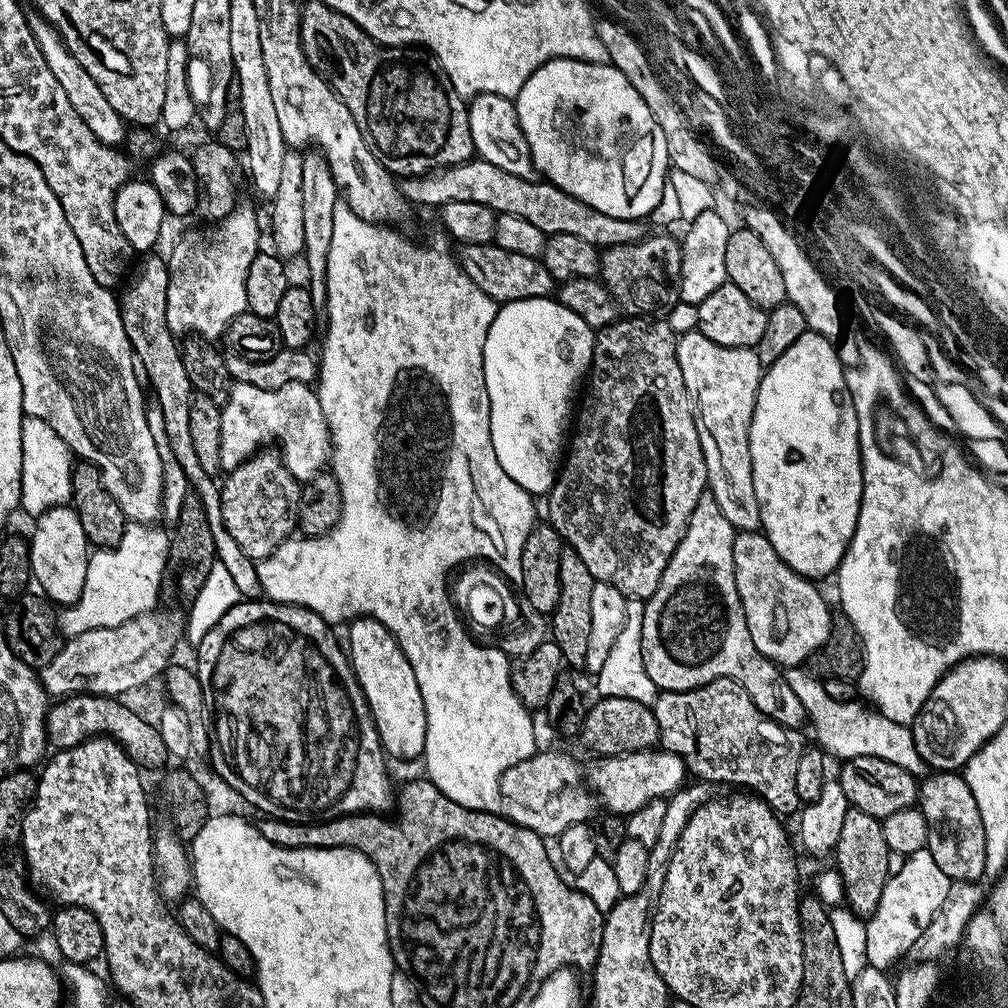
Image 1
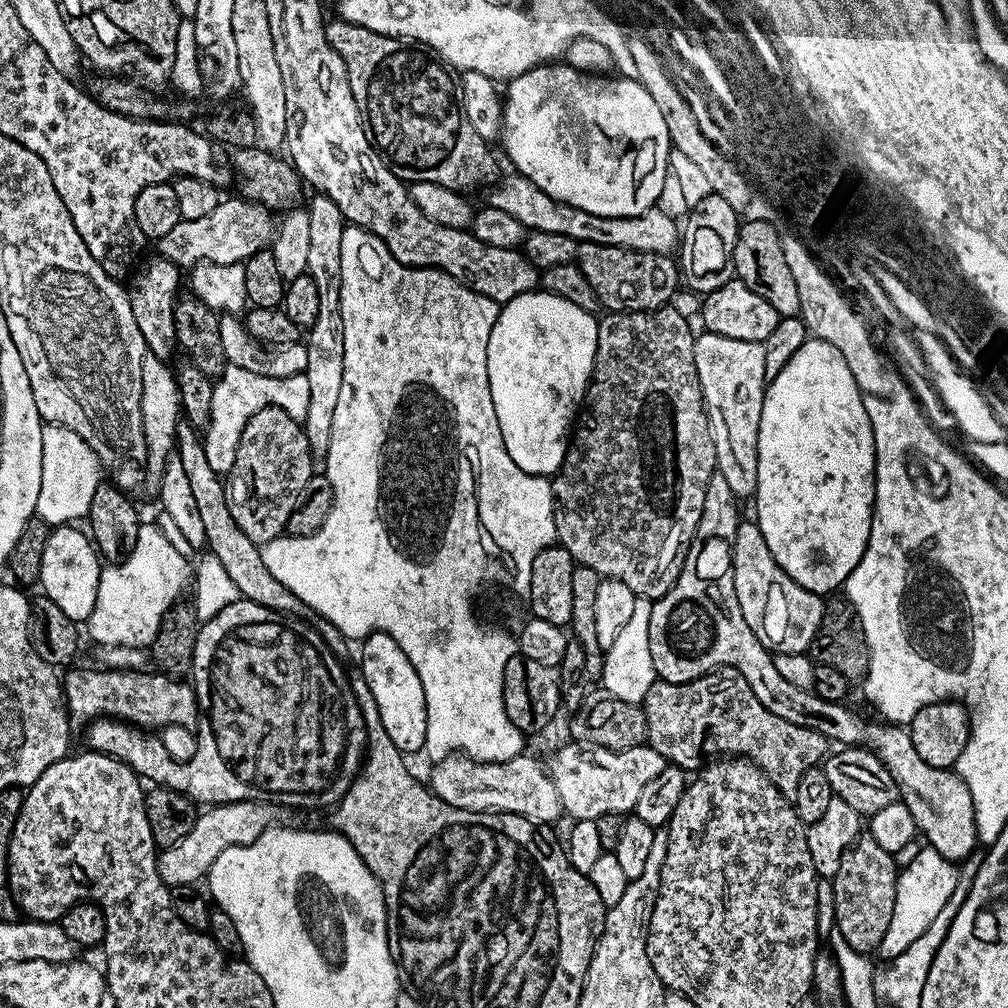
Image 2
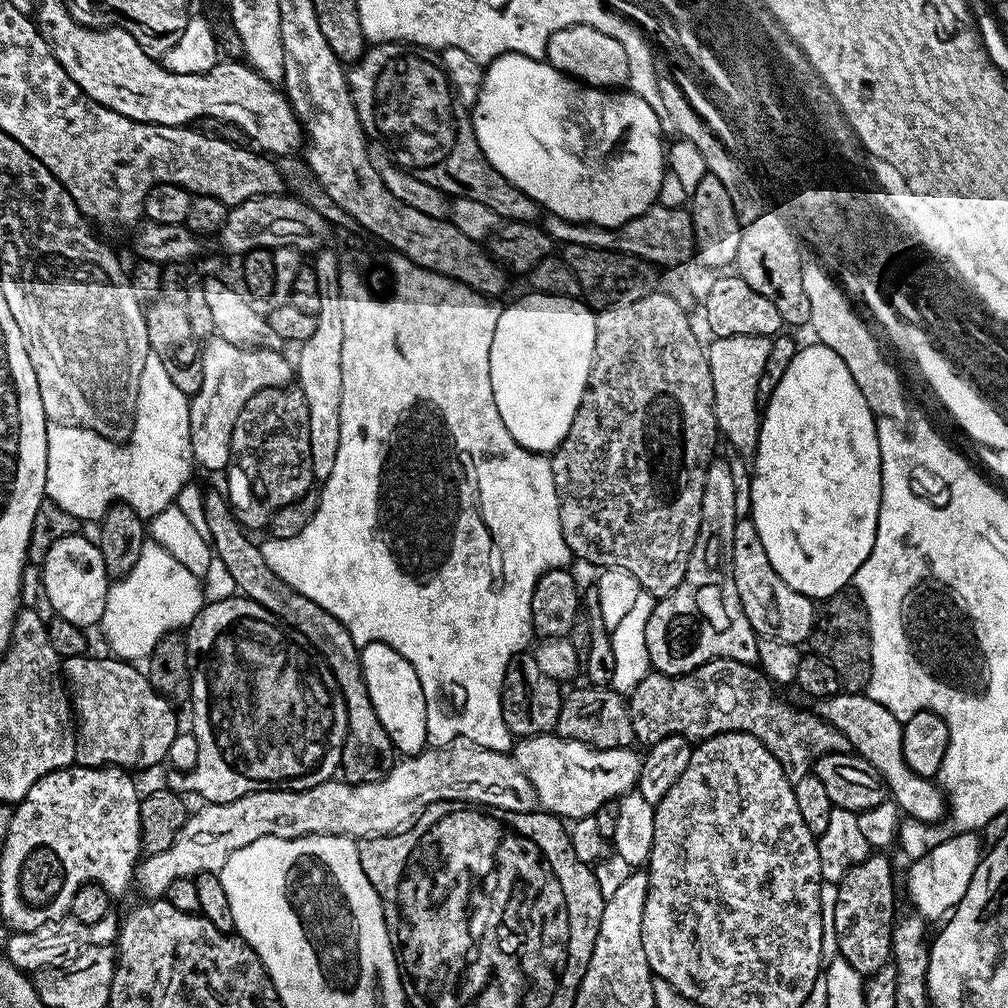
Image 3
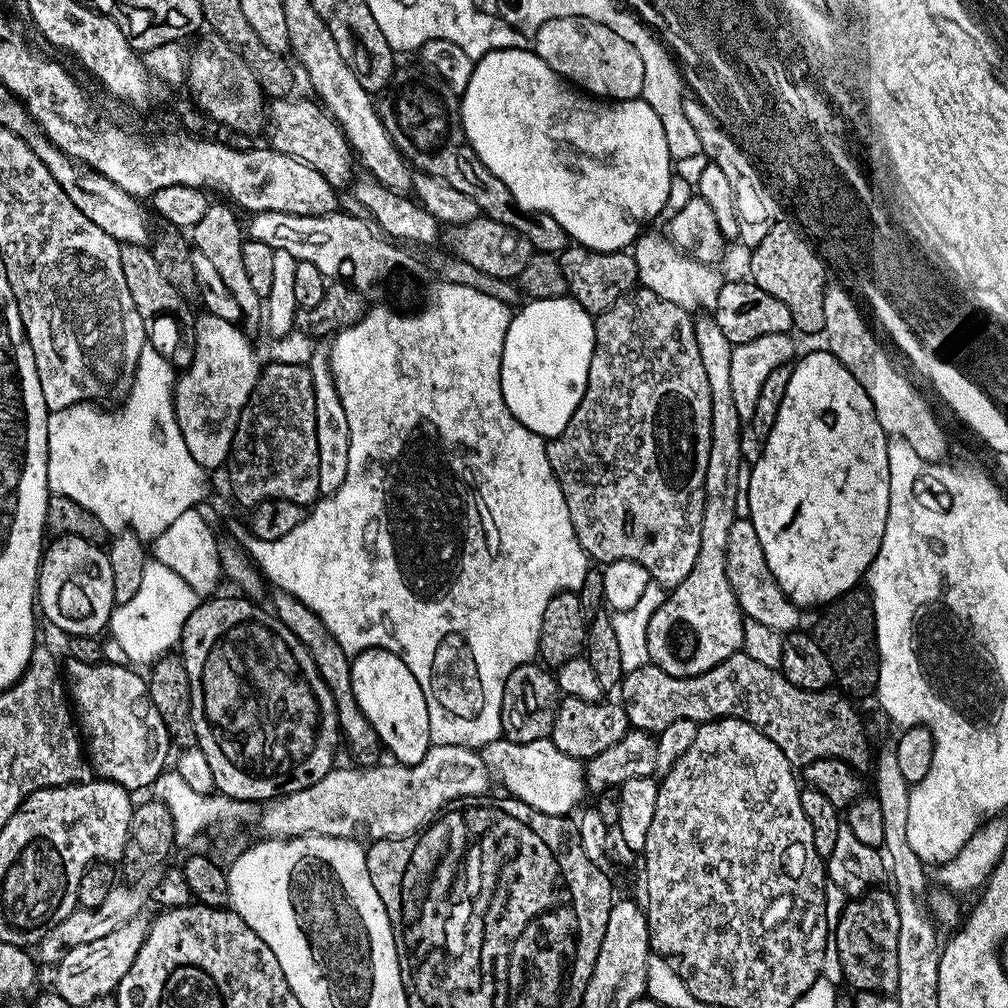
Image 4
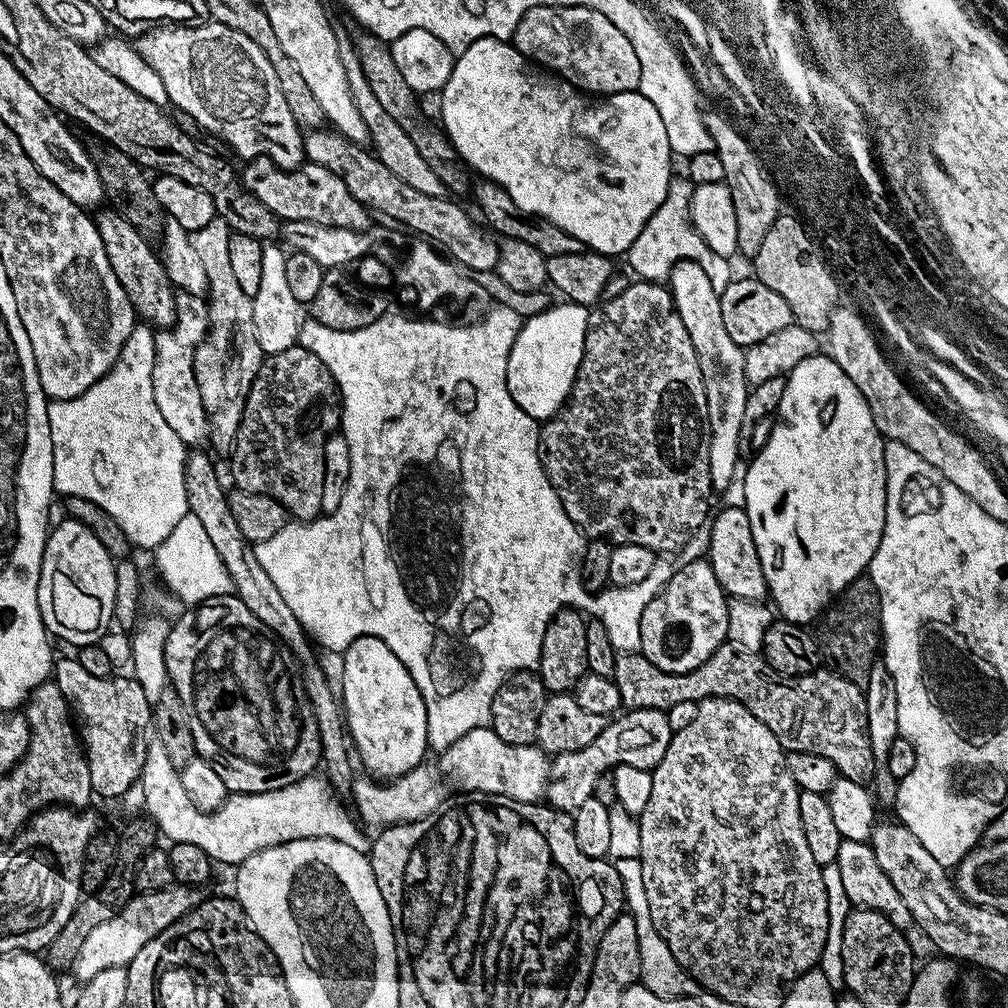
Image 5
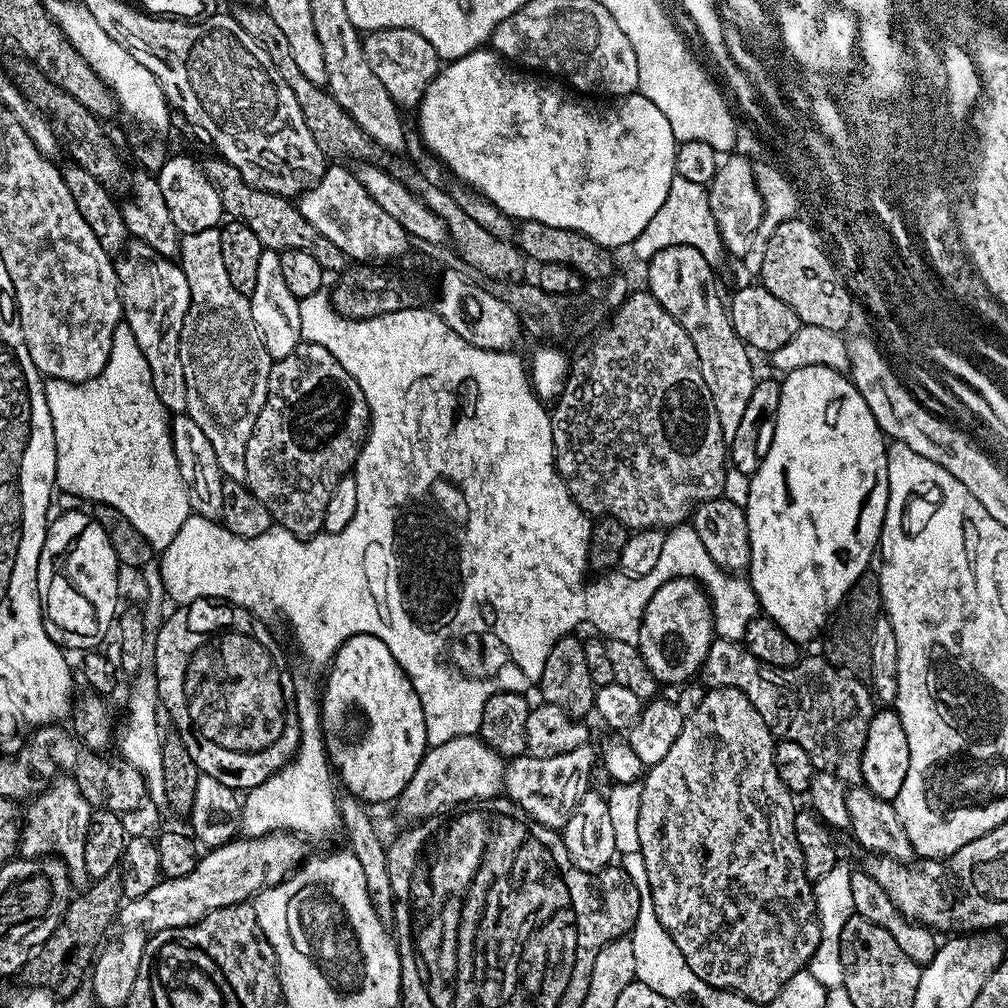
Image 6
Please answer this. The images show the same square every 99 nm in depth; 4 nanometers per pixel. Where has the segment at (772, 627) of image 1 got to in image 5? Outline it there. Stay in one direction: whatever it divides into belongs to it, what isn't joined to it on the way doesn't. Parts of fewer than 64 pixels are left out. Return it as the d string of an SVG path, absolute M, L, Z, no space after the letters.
M743 507L724 508L713 515L708 528L707 563L711 564L721 588L729 597L737 600L763 601L768 596L768 583L754 546L754 534L750 530L750 518Z

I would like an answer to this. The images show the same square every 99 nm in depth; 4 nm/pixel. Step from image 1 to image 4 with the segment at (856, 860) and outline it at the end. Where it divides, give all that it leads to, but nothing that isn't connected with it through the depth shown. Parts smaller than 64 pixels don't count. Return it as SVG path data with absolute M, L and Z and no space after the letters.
M876 886L862 896L849 899L848 905L840 912L840 921L834 924L834 956L836 952L844 976L853 984L856 992L892 994L898 986L898 906L895 895L882 889Z

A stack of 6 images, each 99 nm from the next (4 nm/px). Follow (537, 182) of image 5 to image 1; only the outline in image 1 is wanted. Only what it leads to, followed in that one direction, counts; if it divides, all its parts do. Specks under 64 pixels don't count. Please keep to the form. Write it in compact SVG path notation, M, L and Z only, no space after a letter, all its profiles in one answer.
M579 58L547 60L541 68L530 74L530 78L526 78L522 90L514 97L514 103L518 122L526 134L526 142L530 146L532 160L536 163L536 171L545 181L558 186L566 194L586 202L586 206L594 206L594 210L602 210L602 214L610 214L610 218L643 221L658 206L666 183L664 175L668 172L668 176L670 172L666 138L662 134L662 126L658 126L654 114L650 114L650 106L646 106L646 102L642 102L642 94L638 94L638 90L634 90L634 86L630 86L630 78L626 78L626 74L622 74L622 70L618 70L609 63L591 64Z

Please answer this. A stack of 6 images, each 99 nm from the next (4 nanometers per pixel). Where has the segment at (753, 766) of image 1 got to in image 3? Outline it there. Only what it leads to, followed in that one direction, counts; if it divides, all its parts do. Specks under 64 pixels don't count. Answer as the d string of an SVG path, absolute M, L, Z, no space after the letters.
M727 658L706 662L696 671L686 672L683 676L667 676L665 672L652 670L627 697L630 722L636 735L635 743L651 746L670 735L680 735L692 742L699 742L723 732L745 732L758 738L758 742L762 742L762 746L766 746L766 750L778 758L782 770L793 782L813 771L817 756L825 756L827 752L849 751L846 734L826 723L815 711L799 712L791 708L775 691L779 692L759 667Z

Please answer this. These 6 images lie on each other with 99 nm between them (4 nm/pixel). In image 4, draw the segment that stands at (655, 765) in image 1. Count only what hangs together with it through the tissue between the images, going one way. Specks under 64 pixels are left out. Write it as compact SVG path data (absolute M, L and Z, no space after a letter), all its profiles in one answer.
M501 738L490 742L482 755L491 775L507 795L521 804L529 804L534 810L551 816L568 816L571 808L586 795L585 765L572 756L562 754L551 738L534 742L514 742Z

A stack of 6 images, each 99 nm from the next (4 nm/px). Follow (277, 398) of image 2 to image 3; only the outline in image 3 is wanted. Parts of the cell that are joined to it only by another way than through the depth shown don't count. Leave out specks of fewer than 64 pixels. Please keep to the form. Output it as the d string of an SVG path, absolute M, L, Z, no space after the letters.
M213 335L202 344L202 386L198 386L198 394L190 397L190 442L192 443L192 458L208 472L223 473L232 457L230 438L234 434L234 422L238 422L238 414L258 390L267 388L283 388L291 385L294 380L293 361L284 357L283 351L271 352L269 348L243 348L234 342L226 342L226 338Z

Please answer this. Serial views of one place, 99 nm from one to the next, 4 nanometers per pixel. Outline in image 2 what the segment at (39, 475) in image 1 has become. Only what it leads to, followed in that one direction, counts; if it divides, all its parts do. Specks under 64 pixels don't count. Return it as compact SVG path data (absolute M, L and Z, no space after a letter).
M44 424L42 430L42 490L38 490L36 516L49 526L68 526L76 519L87 517L90 502L94 502L94 490L102 483L102 465L100 459L90 450L88 443L74 430L61 424Z

